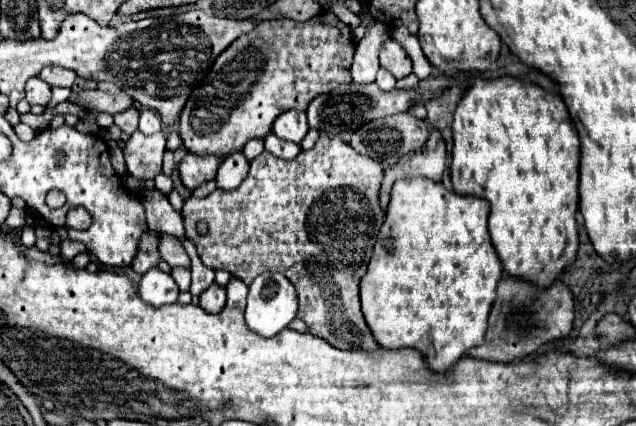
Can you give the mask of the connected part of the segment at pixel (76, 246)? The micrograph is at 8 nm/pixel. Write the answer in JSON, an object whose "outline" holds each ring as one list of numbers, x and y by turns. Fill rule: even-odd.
{"outline":[[64,239,62,245,60,245,60,257,66,259,66,261,72,261,78,253,84,253,84,245,80,243,74,243,70,239]]}

